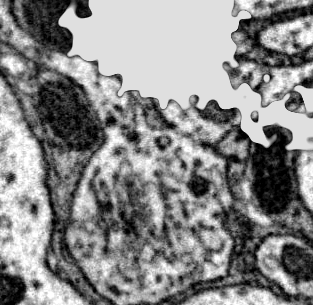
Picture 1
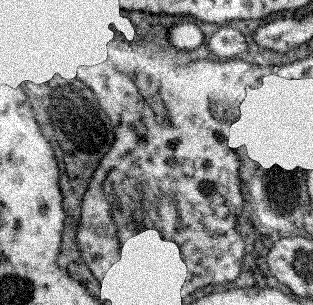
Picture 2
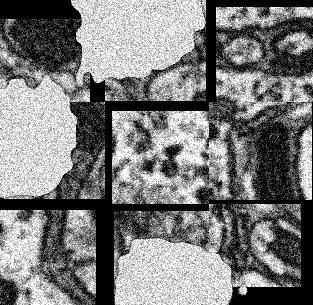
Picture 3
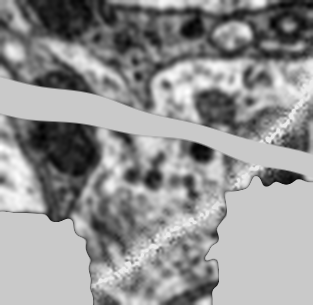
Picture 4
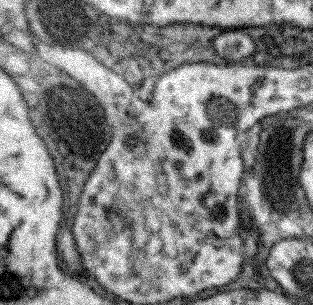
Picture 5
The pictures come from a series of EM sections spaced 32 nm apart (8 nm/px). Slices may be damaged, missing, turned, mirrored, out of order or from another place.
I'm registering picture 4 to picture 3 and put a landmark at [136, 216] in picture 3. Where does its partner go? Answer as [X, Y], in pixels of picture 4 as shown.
[119, 227]

